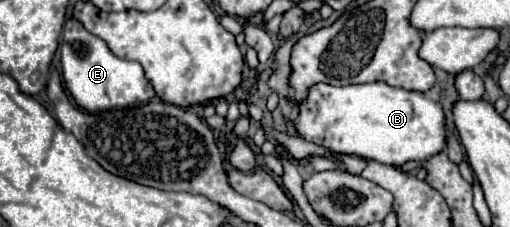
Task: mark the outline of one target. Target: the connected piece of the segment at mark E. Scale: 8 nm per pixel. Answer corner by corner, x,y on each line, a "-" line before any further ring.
69,19
65,23
61,67
67,91
71,93
75,103
89,113
129,108
139,103
147,103
155,97
151,83
143,75
143,67
137,61
127,61
113,55
107,43
97,35
89,33
77,19

